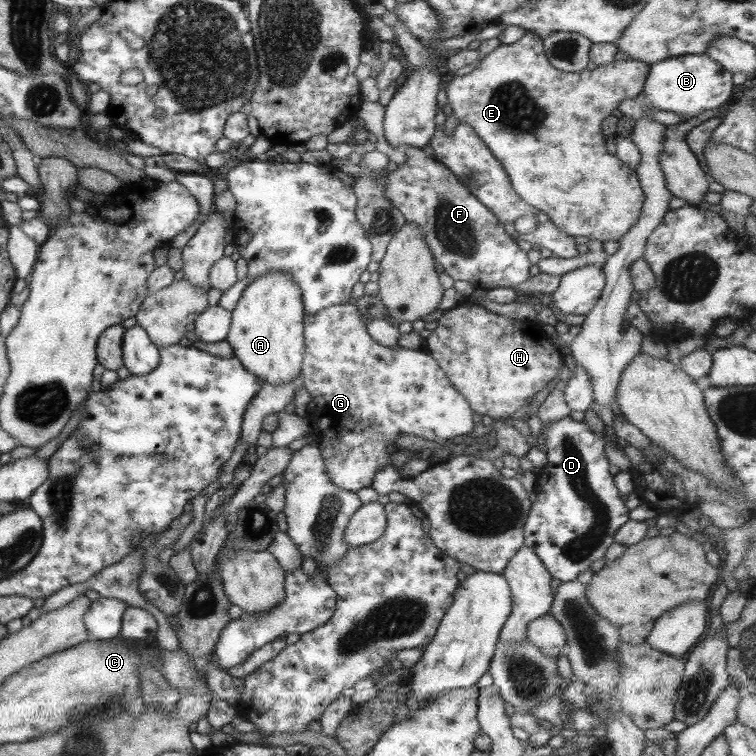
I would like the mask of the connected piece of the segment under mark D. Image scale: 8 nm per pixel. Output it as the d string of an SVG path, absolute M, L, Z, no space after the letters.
M568 415L557 422L541 426L539 437L543 437L547 448L547 462L540 468L541 472L535 475L535 502L530 504L529 513L525 517L524 545L540 558L551 577L557 578L559 582L569 582L575 580L580 572L589 569L591 562L604 556L606 548L613 542L615 530L629 520L628 510L613 485L613 476L607 471L604 441L589 430L585 422L577 422Z

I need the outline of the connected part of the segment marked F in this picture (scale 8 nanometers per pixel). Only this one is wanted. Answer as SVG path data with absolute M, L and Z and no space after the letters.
M409 146L403 152L405 162L400 164L400 168L387 174L387 185L383 196L403 215L407 224L415 224L420 229L425 245L429 248L433 259L443 267L444 273L453 281L465 281L473 285L473 289L480 290L485 287L509 288L525 282L530 277L528 270L532 264L515 240L508 236L497 218L441 162L425 155L421 148Z

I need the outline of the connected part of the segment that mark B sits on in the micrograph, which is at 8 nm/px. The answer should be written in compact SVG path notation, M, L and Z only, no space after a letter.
M683 54L648 64L649 70L643 85L643 96L653 108L681 114L685 121L703 110L721 106L731 96L731 73L707 54Z

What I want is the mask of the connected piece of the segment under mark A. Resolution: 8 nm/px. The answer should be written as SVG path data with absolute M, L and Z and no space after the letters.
M279 269L257 276L245 286L231 311L225 340L243 367L261 384L283 385L300 374L303 361L303 303L301 290Z

